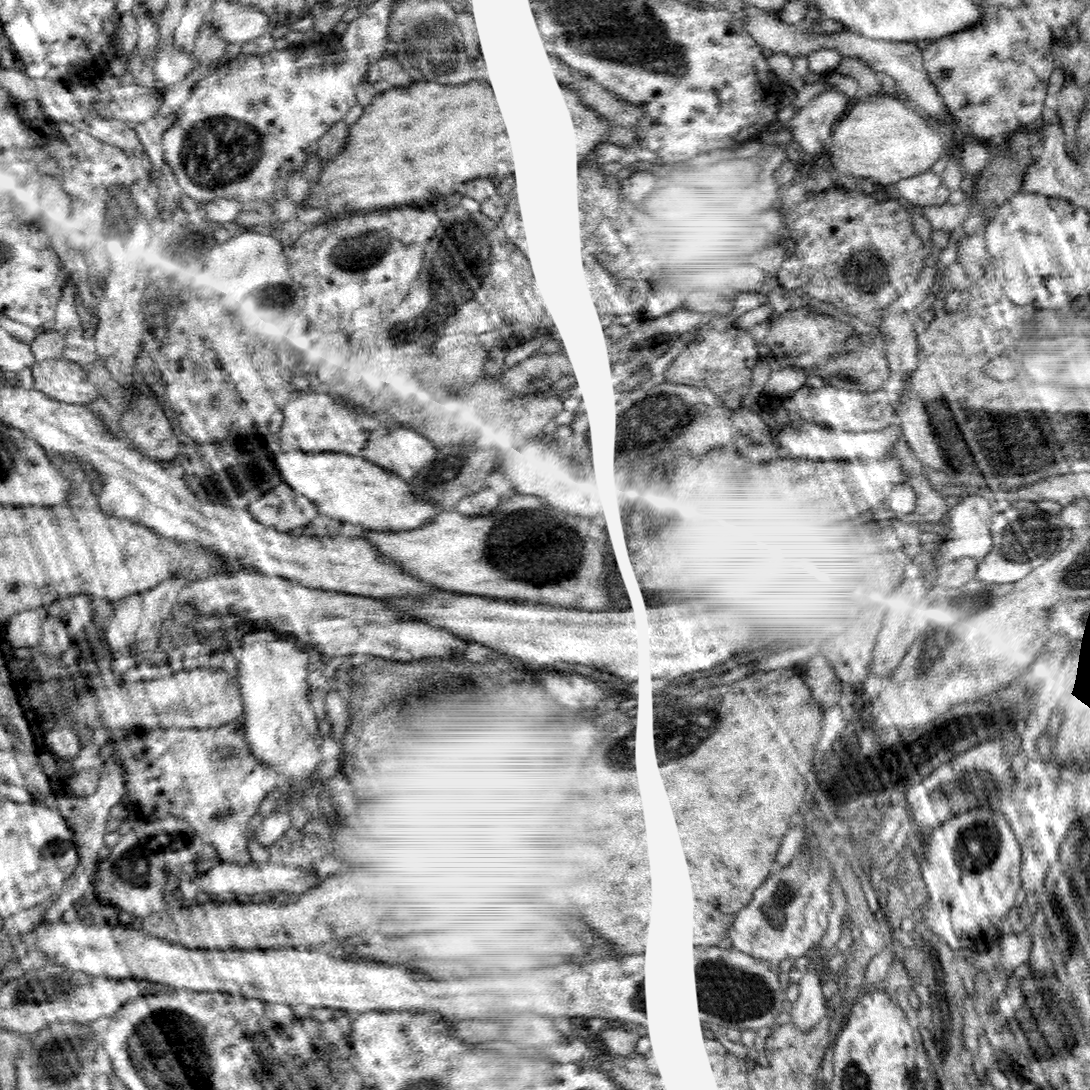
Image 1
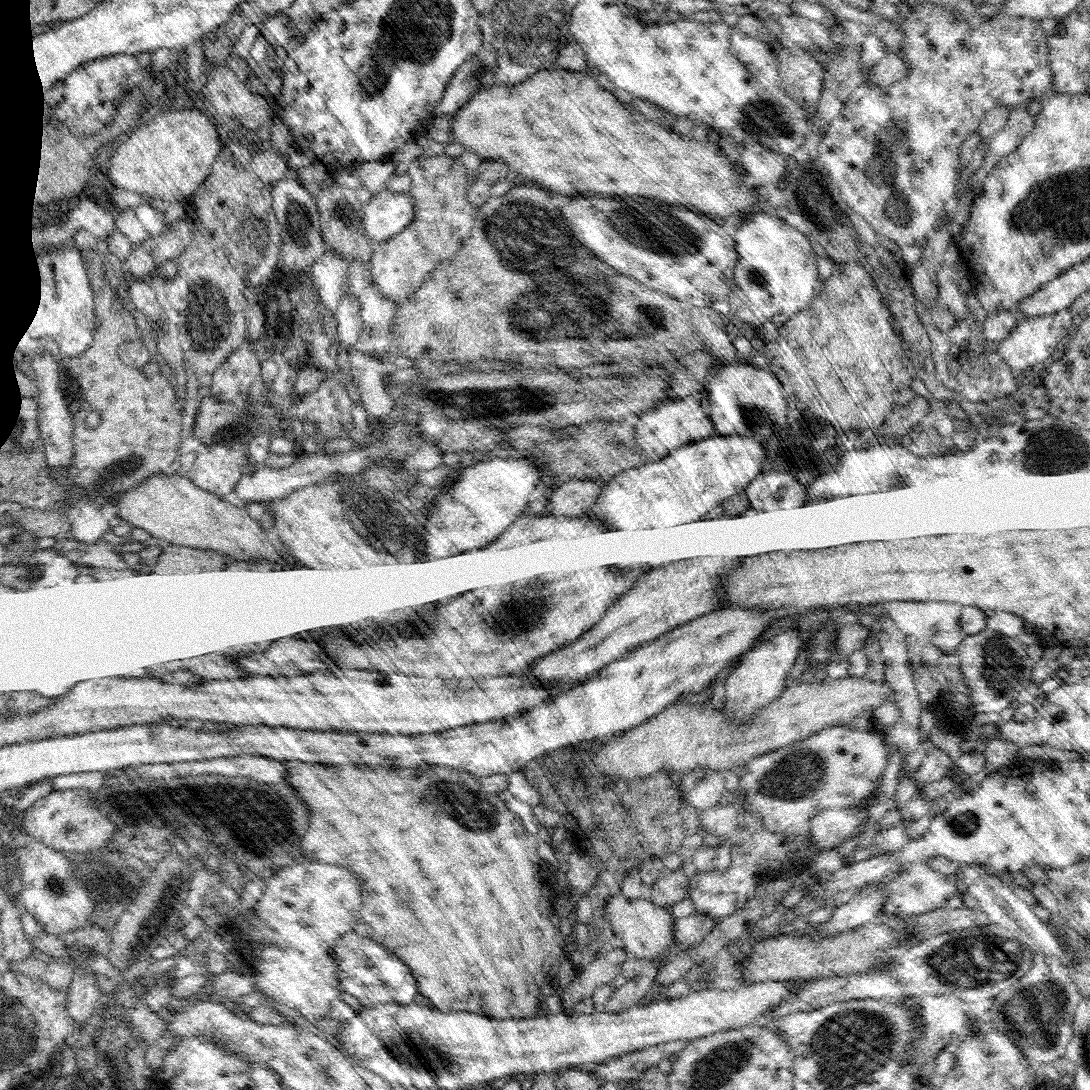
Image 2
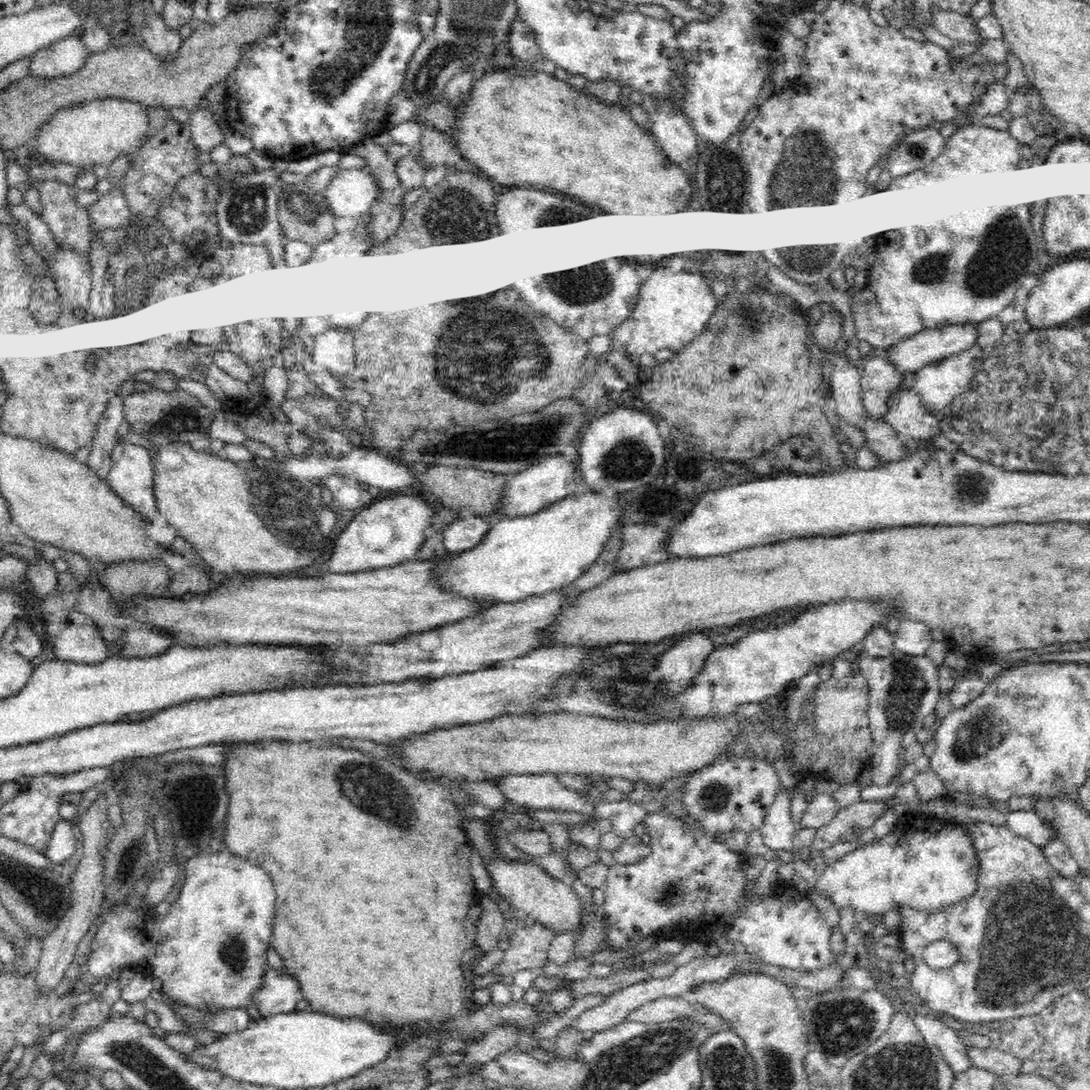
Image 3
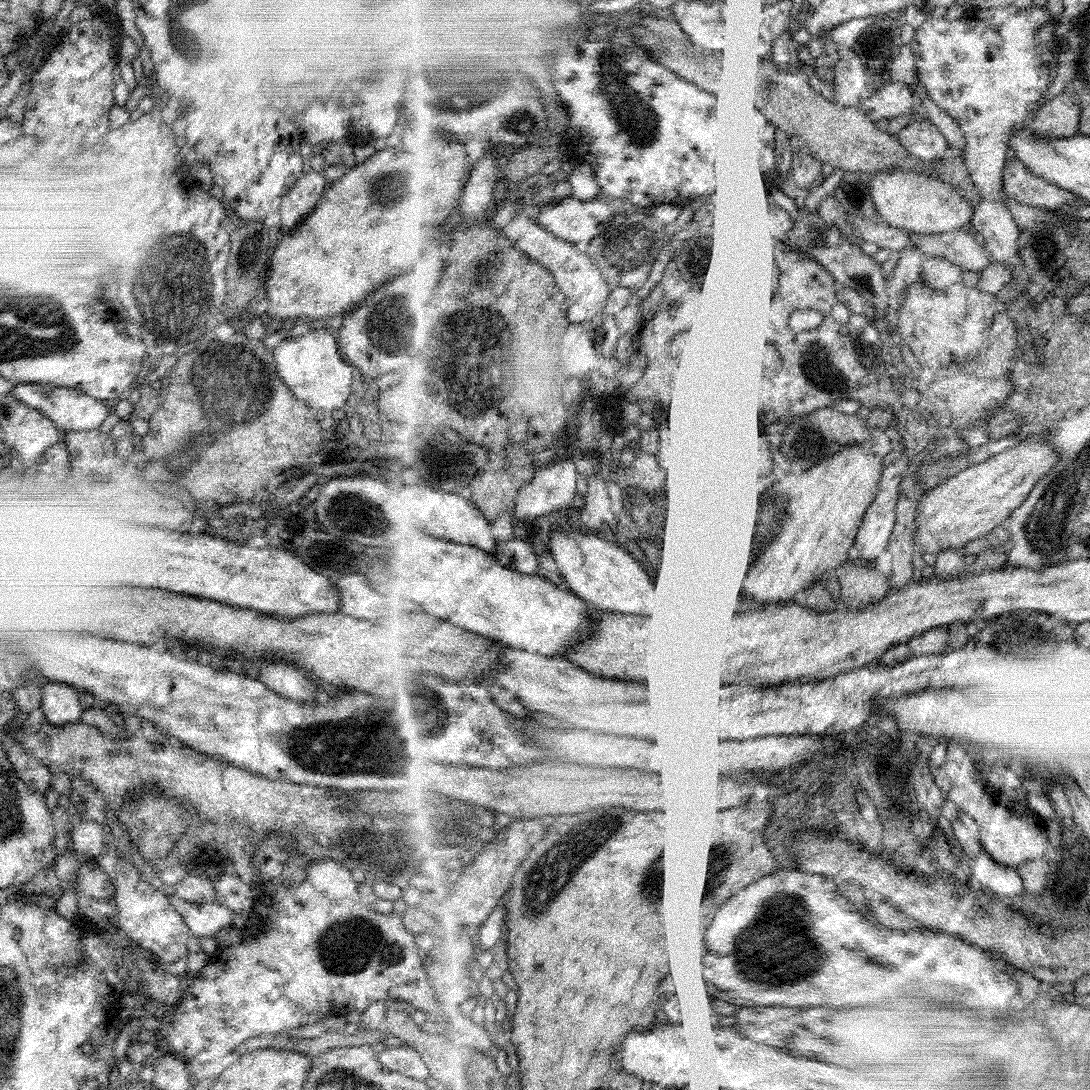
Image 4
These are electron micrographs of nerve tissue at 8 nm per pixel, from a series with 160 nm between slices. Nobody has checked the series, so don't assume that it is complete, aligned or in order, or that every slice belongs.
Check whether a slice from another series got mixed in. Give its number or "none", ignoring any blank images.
none

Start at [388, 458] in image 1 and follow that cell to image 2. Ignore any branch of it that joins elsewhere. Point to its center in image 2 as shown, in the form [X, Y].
[677, 422]

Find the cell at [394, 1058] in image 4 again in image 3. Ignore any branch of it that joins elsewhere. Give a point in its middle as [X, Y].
[661, 1010]

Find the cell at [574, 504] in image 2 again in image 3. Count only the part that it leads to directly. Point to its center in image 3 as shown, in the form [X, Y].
[462, 534]

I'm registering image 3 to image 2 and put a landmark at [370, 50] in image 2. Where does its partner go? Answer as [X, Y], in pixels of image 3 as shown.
[320, 42]

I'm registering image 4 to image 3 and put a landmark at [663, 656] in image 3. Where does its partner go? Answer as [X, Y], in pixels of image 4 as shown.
[317, 702]

